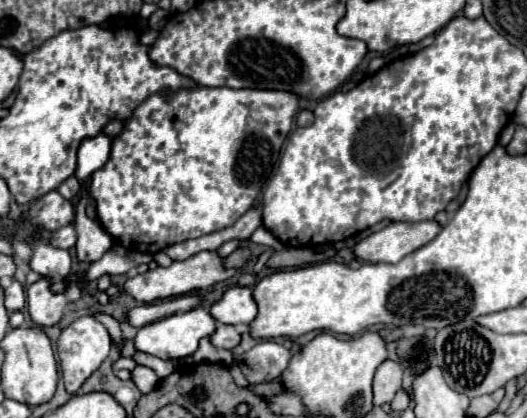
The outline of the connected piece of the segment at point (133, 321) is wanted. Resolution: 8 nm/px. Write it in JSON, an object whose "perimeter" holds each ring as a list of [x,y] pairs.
{"perimeter":[[[176,297],[160,303],[142,303],[126,311],[126,323],[134,327],[144,327],[148,323],[154,323],[158,319],[164,319],[168,315],[174,315],[178,311],[188,311],[198,307],[198,297]]]}

